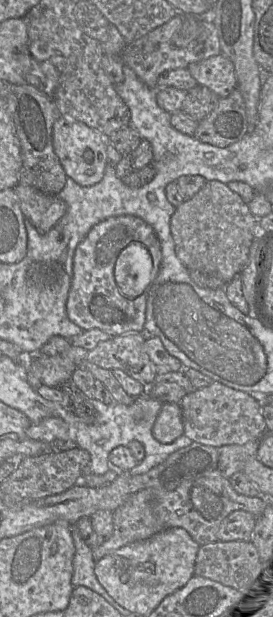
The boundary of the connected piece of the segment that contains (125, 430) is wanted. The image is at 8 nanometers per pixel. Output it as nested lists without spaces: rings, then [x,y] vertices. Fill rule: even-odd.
[[[146,394],[135,398],[130,405],[124,405],[115,400],[110,404],[100,402],[96,398],[91,398],[90,400],[96,410],[96,421],[89,425],[78,418],[76,421],[68,424],[72,426],[72,439],[76,442],[77,447],[90,453],[91,459],[88,471],[92,474],[105,474],[109,470],[110,452],[118,446],[127,446],[133,440],[139,441],[144,446],[145,457],[134,468],[129,470],[129,473],[132,475],[148,472],[153,467],[164,462],[170,454],[189,446],[193,442],[184,434],[168,444],[162,444],[154,438],[152,428],[163,403]]]

